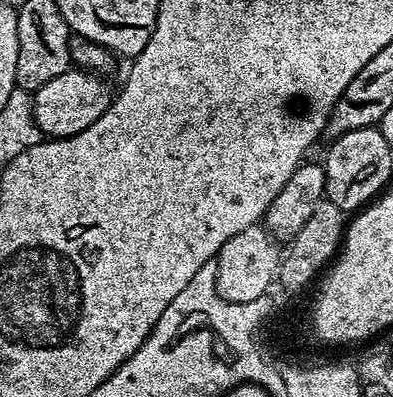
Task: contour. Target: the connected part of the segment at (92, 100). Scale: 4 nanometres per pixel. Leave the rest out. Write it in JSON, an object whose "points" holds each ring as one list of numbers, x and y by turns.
{"points":[[68,68,61,76,53,76,41,88,33,92,33,116,40,135,52,138,72,138,89,128,109,107,113,90,106,86,104,79,94,72]]}

